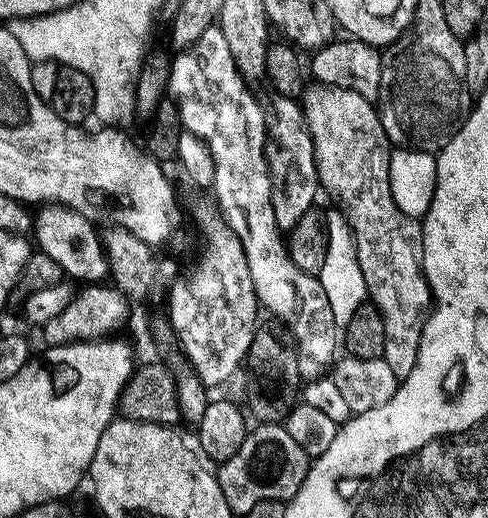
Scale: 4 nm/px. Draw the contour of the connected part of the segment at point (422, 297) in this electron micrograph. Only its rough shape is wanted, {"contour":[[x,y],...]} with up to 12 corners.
{"contour":[[355,88],[302,108],[320,187],[356,238],[382,360],[414,371],[434,305],[424,231],[390,195],[381,114]]}

